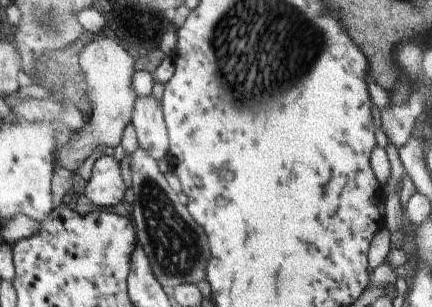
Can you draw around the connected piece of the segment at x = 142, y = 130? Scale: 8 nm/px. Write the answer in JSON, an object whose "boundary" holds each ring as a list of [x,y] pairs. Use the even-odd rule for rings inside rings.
{"boundary":[[[152,95],[137,97],[131,125],[137,132],[139,146],[155,160],[167,158],[169,152],[168,130],[161,112],[160,102]]]}

